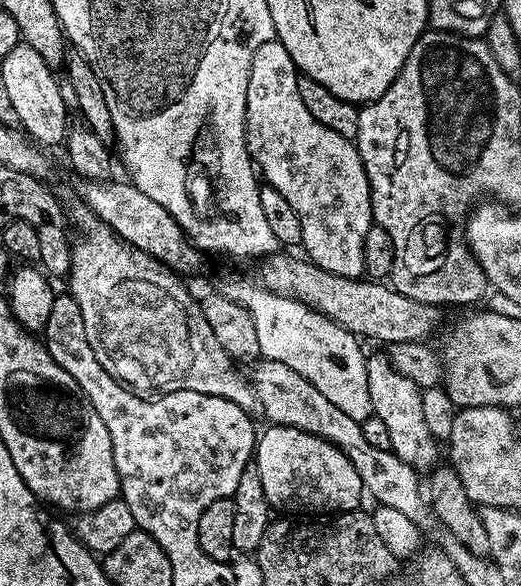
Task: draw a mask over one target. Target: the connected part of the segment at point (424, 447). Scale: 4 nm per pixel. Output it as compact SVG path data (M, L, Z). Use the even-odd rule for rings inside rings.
M386 353L371 354L367 359L367 379L369 380L369 401L374 417L380 418L389 431L389 444L397 457L409 464L416 472L427 472L440 461L440 443L429 432L425 424L425 415L421 409L423 391L409 376L403 376L393 368ZM439 458L439 459L438 459ZM424 470L424 471L423 471Z

